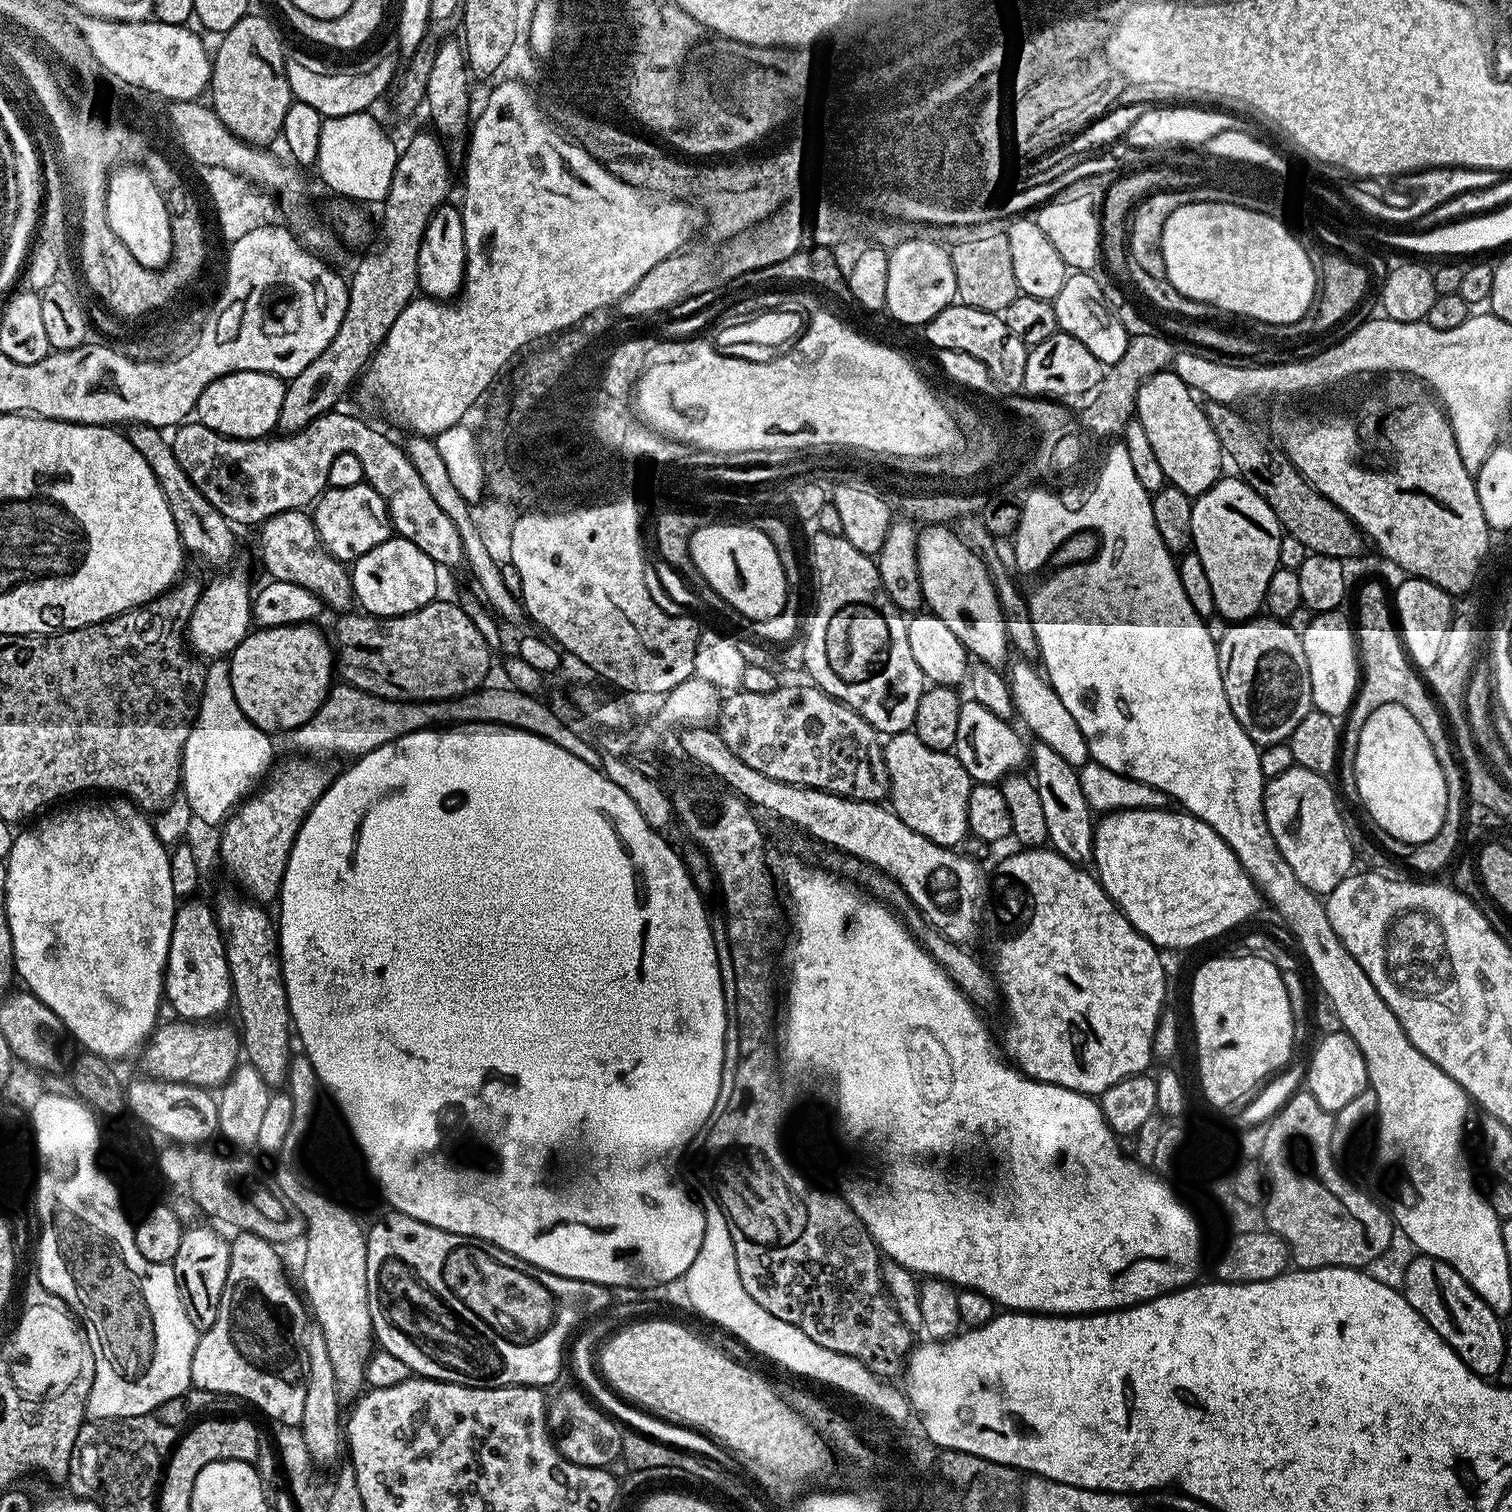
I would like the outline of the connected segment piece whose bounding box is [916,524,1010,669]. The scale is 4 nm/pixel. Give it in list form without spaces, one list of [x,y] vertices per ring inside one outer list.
[[[934,524],[925,527],[916,538],[918,574],[922,582],[922,594],[927,611],[942,618],[942,622],[946,622],[946,626],[954,630],[957,638],[964,643],[965,650],[975,659],[1003,669],[1009,663],[1010,645],[1006,634],[1006,622],[1002,618],[1002,610],[996,593],[996,581],[992,579],[992,574],[988,571],[985,557],[961,533],[960,537],[958,533],[951,532],[951,530],[951,527]]]

